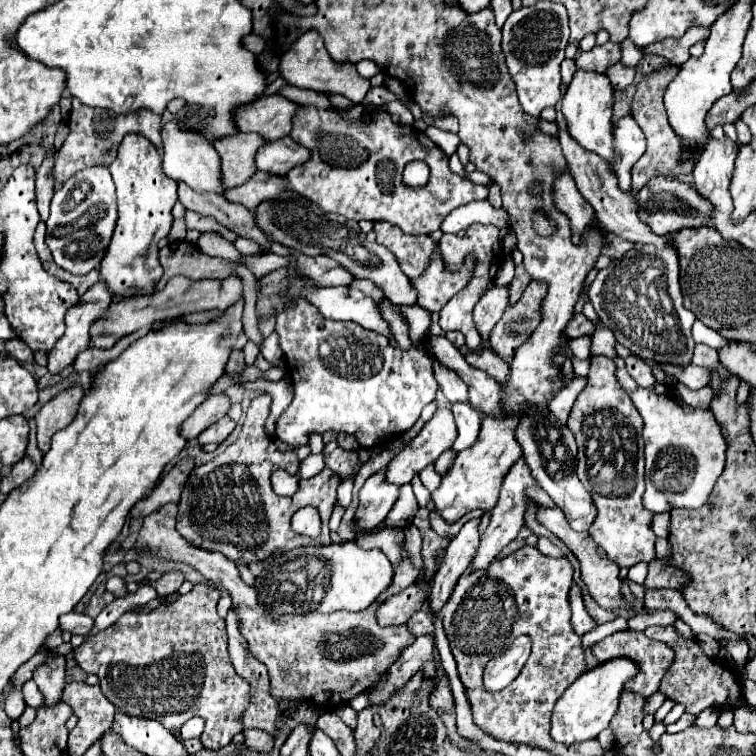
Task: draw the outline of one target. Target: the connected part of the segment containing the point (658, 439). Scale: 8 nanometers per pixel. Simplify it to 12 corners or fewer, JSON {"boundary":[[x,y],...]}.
{"boundary":[[664,384],[644,420],[644,506],[704,506],[726,464],[712,410]]}

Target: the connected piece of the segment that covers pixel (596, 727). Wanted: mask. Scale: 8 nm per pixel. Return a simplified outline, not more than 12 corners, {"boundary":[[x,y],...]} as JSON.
{"boundary":[[612,658],[572,682],[552,712],[552,738],[596,738],[640,672]]}

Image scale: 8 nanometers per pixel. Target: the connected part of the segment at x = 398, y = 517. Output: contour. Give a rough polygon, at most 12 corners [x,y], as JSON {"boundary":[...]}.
{"boundary":[[412,484],[400,488],[396,506],[386,518],[388,528],[402,528],[414,518],[416,504]]}

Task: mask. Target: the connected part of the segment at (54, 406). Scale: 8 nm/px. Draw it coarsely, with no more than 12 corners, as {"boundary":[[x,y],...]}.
{"boundary":[[74,384],[58,392],[36,414],[38,448],[68,426],[84,390]]}

